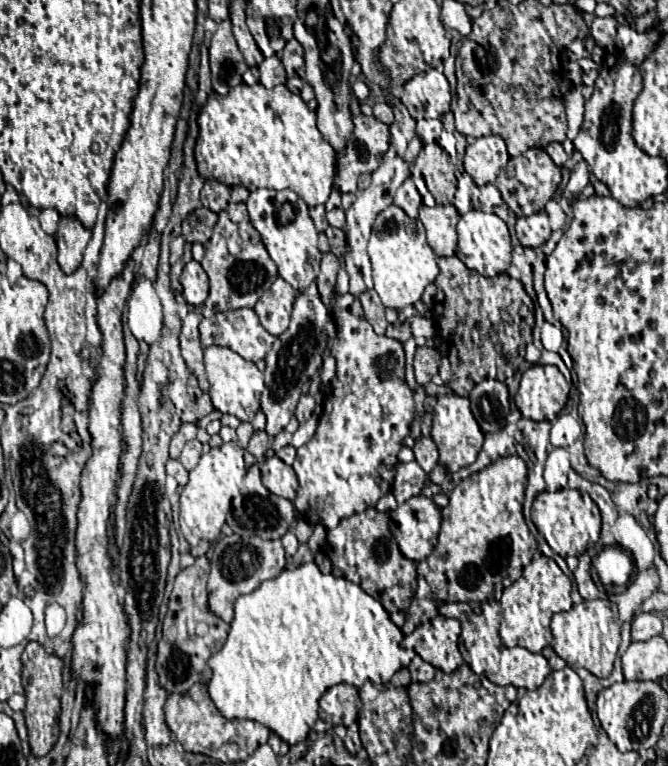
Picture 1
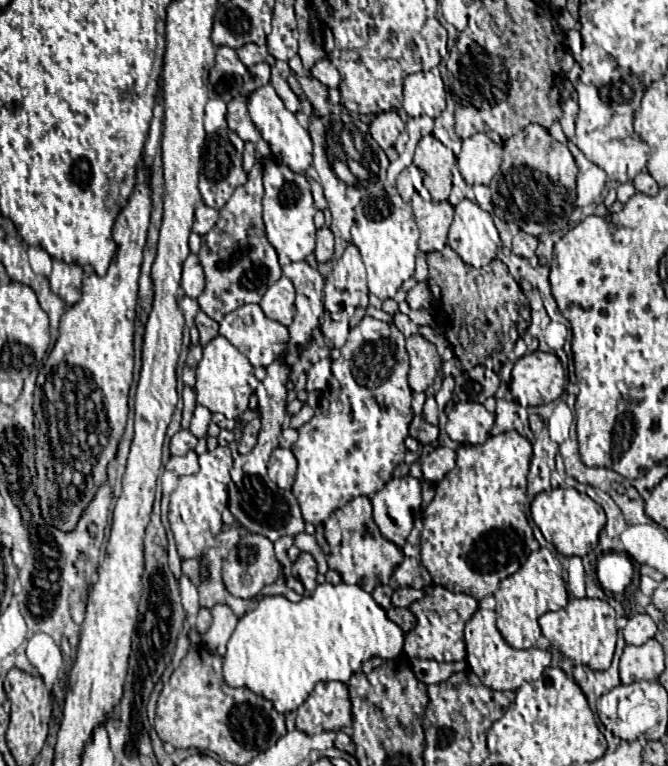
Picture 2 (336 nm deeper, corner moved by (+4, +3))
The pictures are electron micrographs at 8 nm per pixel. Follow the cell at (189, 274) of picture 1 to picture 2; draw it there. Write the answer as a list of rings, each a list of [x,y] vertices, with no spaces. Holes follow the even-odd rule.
[[[190,254],[184,260],[182,290],[190,298],[198,298],[202,294],[202,290],[204,290],[204,272],[202,272],[202,266],[200,266],[200,260],[198,260],[196,254]]]

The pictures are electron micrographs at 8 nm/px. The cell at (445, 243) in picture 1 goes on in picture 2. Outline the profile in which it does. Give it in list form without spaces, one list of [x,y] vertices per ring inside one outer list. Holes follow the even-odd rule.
[[[414,192],[412,196],[412,208],[414,208],[414,216],[420,228],[420,240],[418,240],[418,248],[420,252],[436,252],[442,250],[446,246],[446,236],[448,236],[448,228],[452,224],[452,214],[454,208],[450,202],[426,202],[422,200],[422,196],[418,196],[418,192]]]

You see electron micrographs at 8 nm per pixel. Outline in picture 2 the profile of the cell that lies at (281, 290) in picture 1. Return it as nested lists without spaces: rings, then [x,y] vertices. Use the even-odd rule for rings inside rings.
[[[282,276],[274,286],[268,288],[268,292],[264,294],[264,298],[260,302],[260,308],[264,310],[264,314],[270,320],[276,320],[284,326],[290,326],[292,318],[296,314],[292,282],[286,276]]]

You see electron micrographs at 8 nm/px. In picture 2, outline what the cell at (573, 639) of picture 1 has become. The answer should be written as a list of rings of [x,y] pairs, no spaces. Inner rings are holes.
[[[584,597],[570,600],[568,606],[558,612],[546,612],[538,622],[550,644],[574,664],[582,664],[592,670],[606,670],[611,665],[618,635],[614,618],[614,608],[608,602]]]

